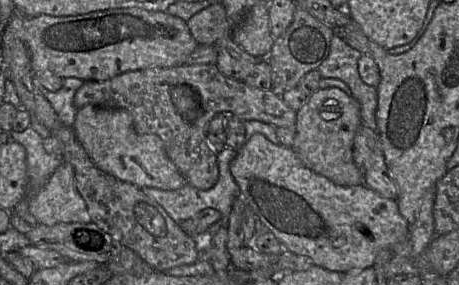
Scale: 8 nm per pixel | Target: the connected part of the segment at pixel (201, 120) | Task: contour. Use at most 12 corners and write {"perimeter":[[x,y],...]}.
{"perimeter":[[215,64],[86,81],[86,105],[127,109],[186,183],[218,181],[207,127],[219,113],[295,127],[273,91]]}

